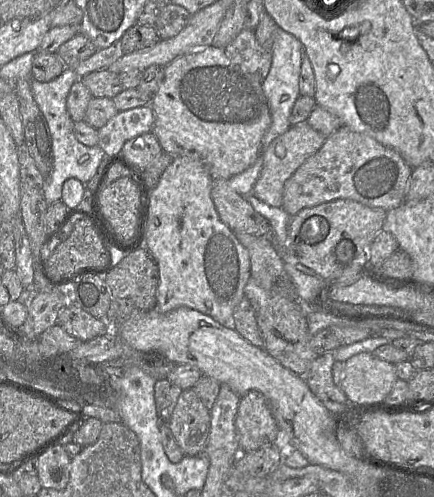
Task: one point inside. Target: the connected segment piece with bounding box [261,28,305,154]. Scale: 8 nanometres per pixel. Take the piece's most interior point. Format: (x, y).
(281, 86)

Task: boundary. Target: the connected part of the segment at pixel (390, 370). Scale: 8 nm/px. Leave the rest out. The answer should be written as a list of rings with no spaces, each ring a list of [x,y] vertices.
[[[362,352],[345,361],[340,388],[352,404],[365,410],[384,401],[397,379],[394,364]]]

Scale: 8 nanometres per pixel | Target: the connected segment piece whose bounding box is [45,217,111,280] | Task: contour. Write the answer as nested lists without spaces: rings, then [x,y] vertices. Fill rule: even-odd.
[[[84,217],[77,221],[69,237],[53,250],[45,265],[53,280],[70,279],[88,267],[110,266],[110,249],[95,220]]]

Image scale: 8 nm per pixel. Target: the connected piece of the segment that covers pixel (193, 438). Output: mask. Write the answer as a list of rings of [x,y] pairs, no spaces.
[[[192,388],[182,391],[167,425],[185,455],[205,454],[210,411]]]

